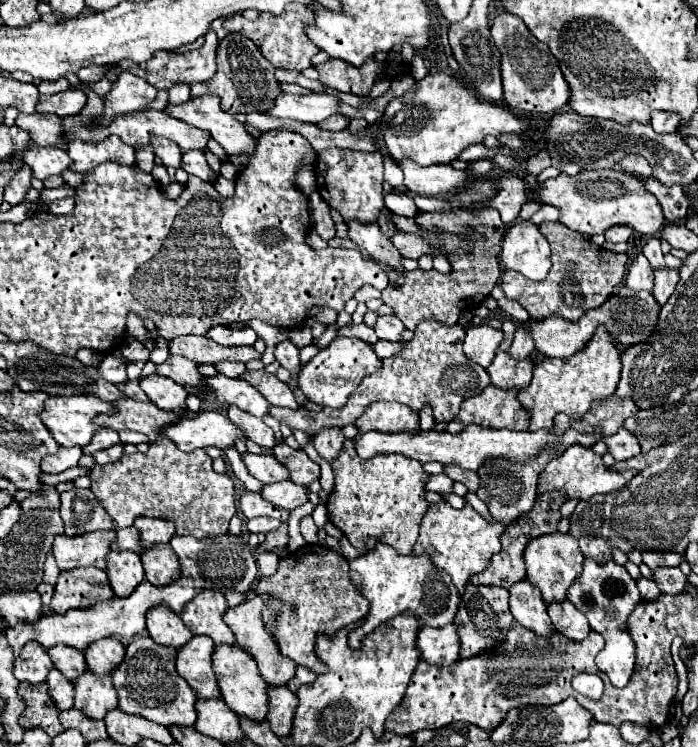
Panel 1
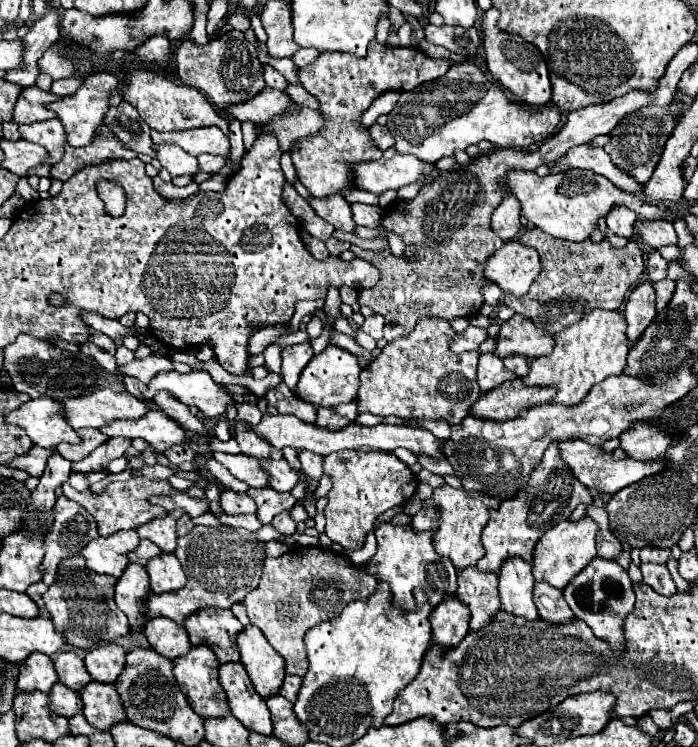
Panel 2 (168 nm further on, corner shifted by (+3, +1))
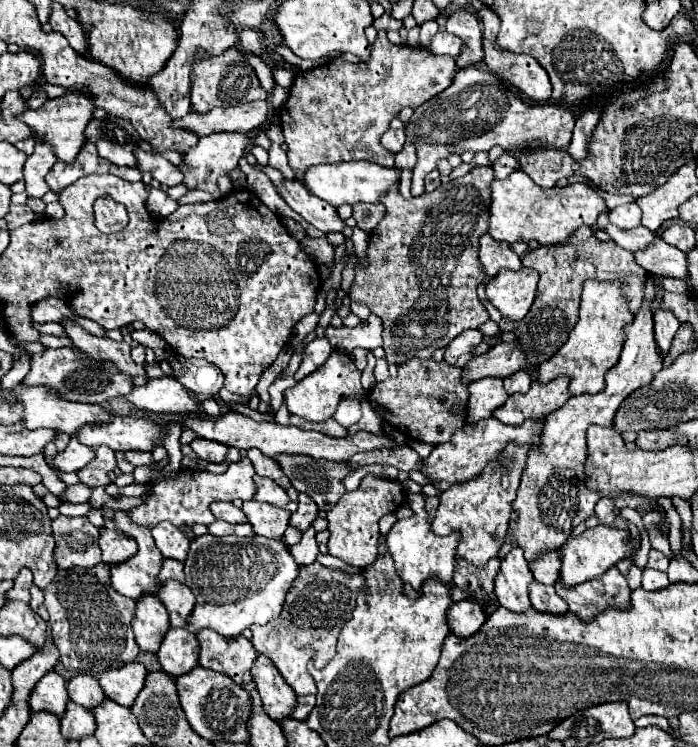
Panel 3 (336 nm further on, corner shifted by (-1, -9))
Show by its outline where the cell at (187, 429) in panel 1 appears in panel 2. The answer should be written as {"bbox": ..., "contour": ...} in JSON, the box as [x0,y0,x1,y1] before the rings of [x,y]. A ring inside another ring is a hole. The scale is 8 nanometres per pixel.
{"bbox":[100,409,186,451],"contour":[[[150,409],[140,419],[116,419],[100,427],[106,437],[128,437],[128,439],[144,439],[154,449],[166,451],[174,445],[186,443],[184,429],[172,421],[164,411]]]}

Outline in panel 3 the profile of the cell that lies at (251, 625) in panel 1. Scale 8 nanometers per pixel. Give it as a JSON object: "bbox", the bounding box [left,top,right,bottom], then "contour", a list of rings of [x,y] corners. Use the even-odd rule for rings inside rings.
{"bbox":[252,655,296,721],"contour":[[[258,655],[254,661],[254,667],[252,667],[252,679],[258,687],[264,711],[274,721],[290,717],[290,713],[296,705],[296,693],[282,679],[280,671],[274,667],[274,661],[266,659],[266,655]]]}

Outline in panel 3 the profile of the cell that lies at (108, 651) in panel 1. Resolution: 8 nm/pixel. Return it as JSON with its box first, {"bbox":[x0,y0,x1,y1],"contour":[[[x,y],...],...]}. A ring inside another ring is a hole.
{"bbox":[98,663,146,707],"contour":[[[126,663],[120,669],[110,669],[98,677],[100,687],[108,699],[130,707],[144,687],[146,669],[140,663]]]}

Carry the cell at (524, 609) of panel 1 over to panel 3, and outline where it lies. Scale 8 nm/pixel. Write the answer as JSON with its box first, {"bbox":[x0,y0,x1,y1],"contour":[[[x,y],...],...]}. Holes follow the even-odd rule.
{"bbox":[496,547,534,613],"contour":[[[514,547],[500,565],[500,571],[496,575],[496,599],[502,607],[514,613],[522,613],[530,609],[530,595],[528,587],[534,581],[534,575],[528,567],[528,561],[524,559],[522,551]]]}

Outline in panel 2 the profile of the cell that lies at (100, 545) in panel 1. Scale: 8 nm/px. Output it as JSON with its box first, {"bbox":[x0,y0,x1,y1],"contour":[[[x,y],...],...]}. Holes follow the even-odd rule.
{"bbox":[82,529,140,577],"contour":[[[134,529],[114,533],[110,537],[98,537],[82,549],[88,569],[96,573],[106,573],[112,577],[122,577],[128,561],[128,553],[140,545],[140,537]]]}

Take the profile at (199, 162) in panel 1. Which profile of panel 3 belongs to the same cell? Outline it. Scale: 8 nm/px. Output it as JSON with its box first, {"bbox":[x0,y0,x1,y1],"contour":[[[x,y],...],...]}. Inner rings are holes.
{"bbox":[134,149,184,187],"contour":[[[142,149],[134,151],[134,155],[138,159],[138,169],[140,171],[150,171],[152,177],[158,179],[162,185],[172,187],[172,185],[178,185],[178,183],[184,181],[182,171],[174,163],[166,161],[162,155],[158,155],[158,153],[146,153]]]}

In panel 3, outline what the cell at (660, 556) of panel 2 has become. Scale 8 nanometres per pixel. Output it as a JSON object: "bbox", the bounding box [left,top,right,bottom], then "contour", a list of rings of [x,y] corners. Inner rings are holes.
{"bbox":[646,549,670,571],"contour":[[[652,549],[650,555],[648,555],[648,565],[646,565],[646,567],[658,569],[658,571],[666,571],[666,569],[668,569],[668,563],[670,563],[670,561],[668,561],[660,551]]]}

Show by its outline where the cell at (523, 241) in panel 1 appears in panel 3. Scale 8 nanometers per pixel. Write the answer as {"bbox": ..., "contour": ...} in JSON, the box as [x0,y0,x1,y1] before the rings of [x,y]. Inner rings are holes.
{"bbox":[486,267,538,319],"contour":[[[522,267],[520,271],[500,271],[486,283],[486,297],[508,319],[522,319],[536,295],[538,271]]]}

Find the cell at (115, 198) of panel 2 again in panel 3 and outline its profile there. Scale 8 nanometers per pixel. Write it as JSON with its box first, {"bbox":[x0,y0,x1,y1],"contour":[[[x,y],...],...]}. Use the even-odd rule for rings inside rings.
{"bbox":[94,195,128,233],"contour":[[[108,195],[98,197],[94,201],[94,215],[96,215],[96,227],[104,233],[118,233],[128,225],[128,213],[122,203],[110,199]]]}

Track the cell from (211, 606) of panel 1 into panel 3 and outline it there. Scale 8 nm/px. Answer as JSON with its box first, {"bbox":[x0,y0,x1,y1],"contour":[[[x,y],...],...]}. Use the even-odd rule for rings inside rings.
{"bbox":[196,629,256,683],"contour":[[[202,629],[196,633],[200,643],[200,665],[212,671],[228,675],[234,683],[250,683],[250,667],[256,659],[252,643],[238,635],[234,639],[222,639],[216,631]]]}

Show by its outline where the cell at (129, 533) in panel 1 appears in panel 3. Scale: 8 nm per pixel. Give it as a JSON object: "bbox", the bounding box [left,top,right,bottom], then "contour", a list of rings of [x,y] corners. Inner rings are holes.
{"bbox":[158,559,184,583],"contour":[[[164,559],[162,561],[162,571],[158,573],[158,581],[166,583],[168,579],[176,579],[176,581],[184,581],[184,563],[176,561],[176,559]]]}

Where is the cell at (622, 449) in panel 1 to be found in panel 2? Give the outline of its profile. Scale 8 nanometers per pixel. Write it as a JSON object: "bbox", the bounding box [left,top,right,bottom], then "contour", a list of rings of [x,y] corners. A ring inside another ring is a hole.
{"bbox":[620,421,676,459],"contour":[[[650,421],[648,425],[636,423],[632,431],[626,431],[620,435],[620,447],[626,451],[628,457],[634,457],[634,459],[660,457],[674,441],[676,439],[670,437],[670,433],[666,433],[656,425],[650,425]]]}

